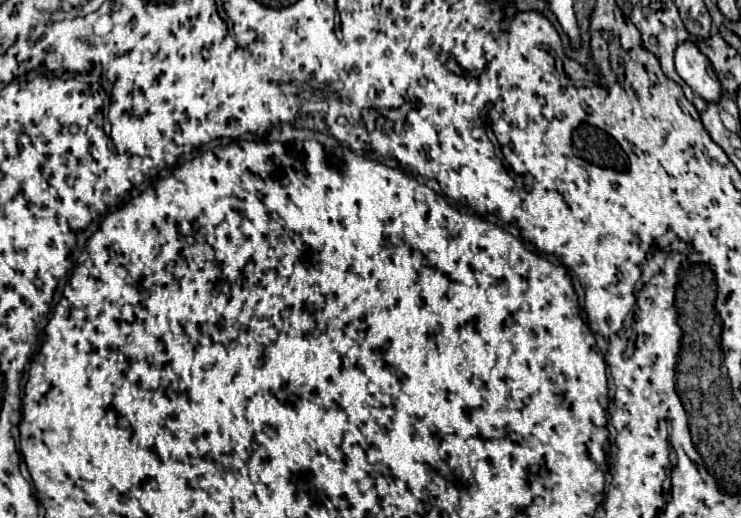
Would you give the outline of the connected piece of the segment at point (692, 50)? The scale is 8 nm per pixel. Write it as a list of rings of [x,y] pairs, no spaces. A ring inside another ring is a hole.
[[[684,41],[676,47],[674,63],[678,75],[694,89],[694,93],[706,101],[720,99],[720,81],[716,71],[712,69],[708,57],[692,41]]]

